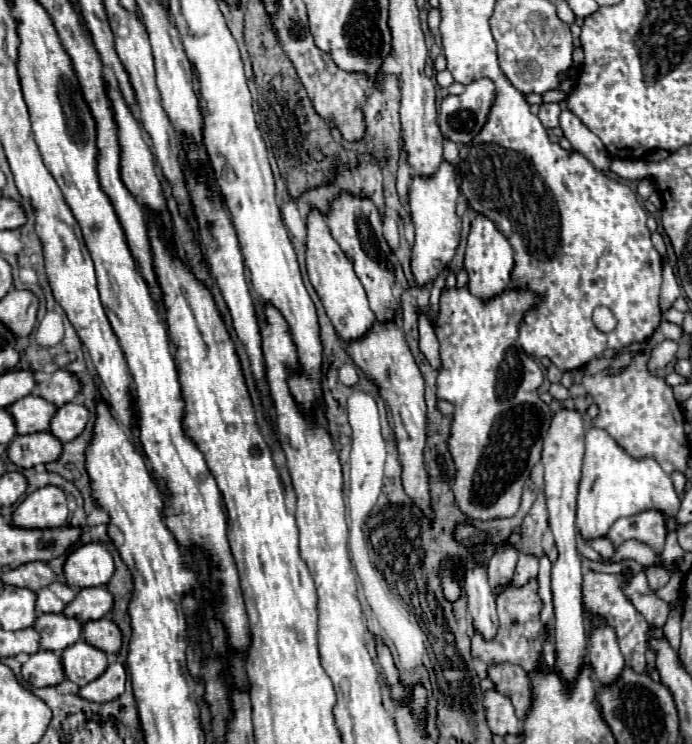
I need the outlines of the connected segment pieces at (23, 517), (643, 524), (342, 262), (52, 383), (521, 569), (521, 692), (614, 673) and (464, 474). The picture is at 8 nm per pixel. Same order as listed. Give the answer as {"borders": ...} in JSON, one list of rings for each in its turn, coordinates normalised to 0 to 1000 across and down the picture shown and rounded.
{"borders":[[[[65,653],[42,664],[16,691],[16,707],[85,710],[97,704],[97,664],[82,653]]],[[[935,685],[935,688],[918,691],[918,694],[892,699],[886,704],[886,710],[880,712],[877,723],[889,734],[895,734],[903,726],[918,723],[918,726],[941,731],[949,742],[955,742],[961,734],[961,718],[964,718],[964,712],[961,712],[958,691],[949,685]]],[[[452,280],[444,290],[444,339],[441,339],[441,344],[444,344],[447,376],[449,376],[452,387],[458,390],[458,395],[470,411],[470,419],[478,427],[487,449],[499,460],[522,454],[539,438],[542,422],[533,414],[527,387],[519,379],[507,352],[501,349],[501,344],[496,341],[490,328],[481,323],[478,312],[473,306],[470,288],[464,288],[458,280]]],[[[82,497],[68,511],[53,513],[51,530],[56,530],[59,535],[68,535],[68,540],[74,540],[79,546],[91,546],[111,532],[114,519],[117,516],[105,503],[100,503],[94,497]]],[[[750,745],[747,766],[744,766],[744,774],[741,774],[738,785],[741,785],[741,788],[756,788],[756,785],[762,785],[767,777],[776,774],[776,763],[779,763],[779,755],[776,755],[773,747]]],[[[727,890],[707,895],[704,909],[712,917],[715,927],[738,941],[747,965],[756,965],[764,957],[767,946],[767,914],[762,903],[753,895]]],[[[860,833],[860,844],[854,852],[851,890],[857,895],[860,911],[871,922],[883,922],[883,917],[889,917],[889,911],[895,911],[895,906],[903,898],[900,882],[895,876],[892,855],[886,844],[874,841],[868,833]]],[[[675,384],[660,390],[652,387],[637,395],[634,430],[626,441],[637,462],[637,500],[632,508],[632,535],[646,538],[658,546],[652,581],[646,589],[646,602],[658,624],[655,667],[663,685],[681,699],[715,699],[736,696],[747,688],[753,675],[753,659],[762,648],[770,626],[782,616],[785,586],[796,570],[796,551],[782,540],[776,522],[785,513],[785,500],[779,489],[762,478],[750,462],[750,433],[753,425],[773,411],[773,401],[764,390],[733,390],[730,395],[695,406],[678,395]]]]}

